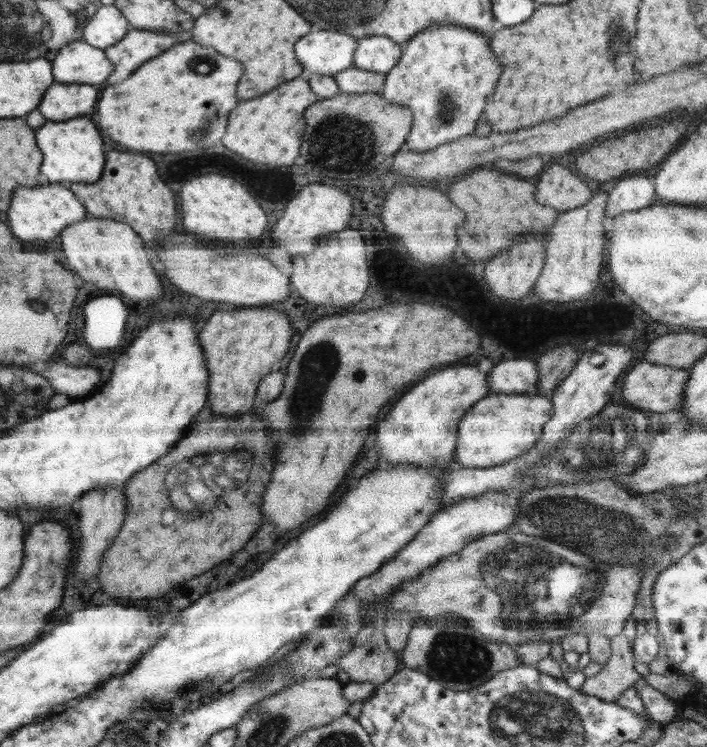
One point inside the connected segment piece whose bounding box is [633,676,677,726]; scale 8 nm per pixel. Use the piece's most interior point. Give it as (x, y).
(661, 708)

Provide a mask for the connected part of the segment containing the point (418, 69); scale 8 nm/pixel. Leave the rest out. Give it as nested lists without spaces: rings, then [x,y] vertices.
[[[498,22],[492,24],[493,32],[488,36],[454,24],[432,23],[428,27],[427,30],[414,35],[414,38],[410,38],[403,45],[398,64],[386,73],[384,86],[380,90],[380,93],[388,102],[406,106],[412,112],[412,128],[406,140],[406,146],[414,152],[434,150],[438,146],[472,134],[480,114],[484,112],[486,98],[494,92],[498,76],[502,72],[500,64],[496,62],[496,56],[489,46],[492,36],[503,28]]]

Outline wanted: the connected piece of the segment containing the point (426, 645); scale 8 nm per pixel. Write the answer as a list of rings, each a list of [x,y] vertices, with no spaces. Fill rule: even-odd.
[[[456,613],[436,615],[434,621],[417,619],[410,631],[407,645],[401,651],[401,662],[406,668],[424,672],[452,690],[465,691],[478,687],[502,670],[522,663],[520,656],[509,643],[498,644],[486,640],[480,632],[452,632],[468,630],[469,622]],[[456,620],[456,622],[454,622]]]

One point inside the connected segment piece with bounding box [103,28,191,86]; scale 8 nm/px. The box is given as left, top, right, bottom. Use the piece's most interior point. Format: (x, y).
(137, 46)

